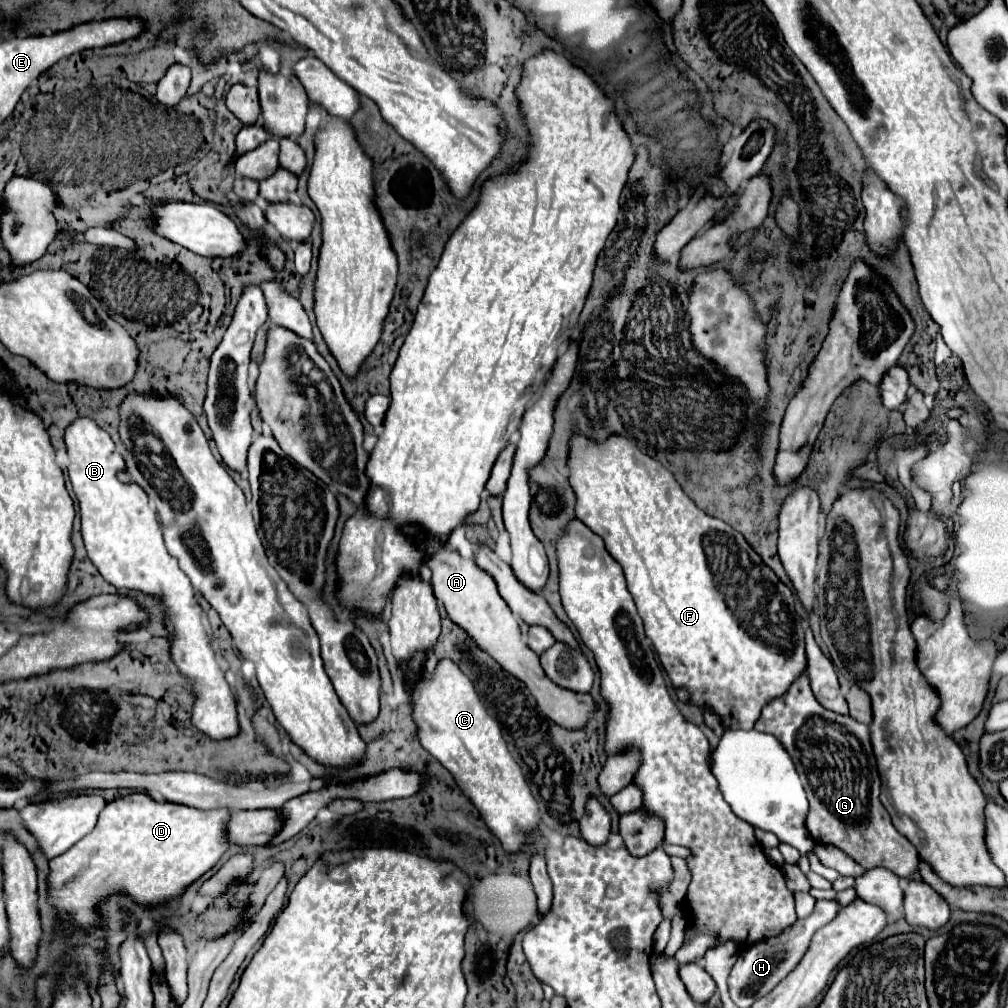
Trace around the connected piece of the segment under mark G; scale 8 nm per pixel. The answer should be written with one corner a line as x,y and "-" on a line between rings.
804,676
792,684
788,694
772,700
762,710
754,728
780,738
780,744
792,754
790,758
796,764
796,772
810,802
808,832
818,844
840,848
866,870
882,866
898,878
912,878
918,874
920,858
916,848
898,834
890,814
880,802
882,782
866,724
824,710
810,690
808,676

